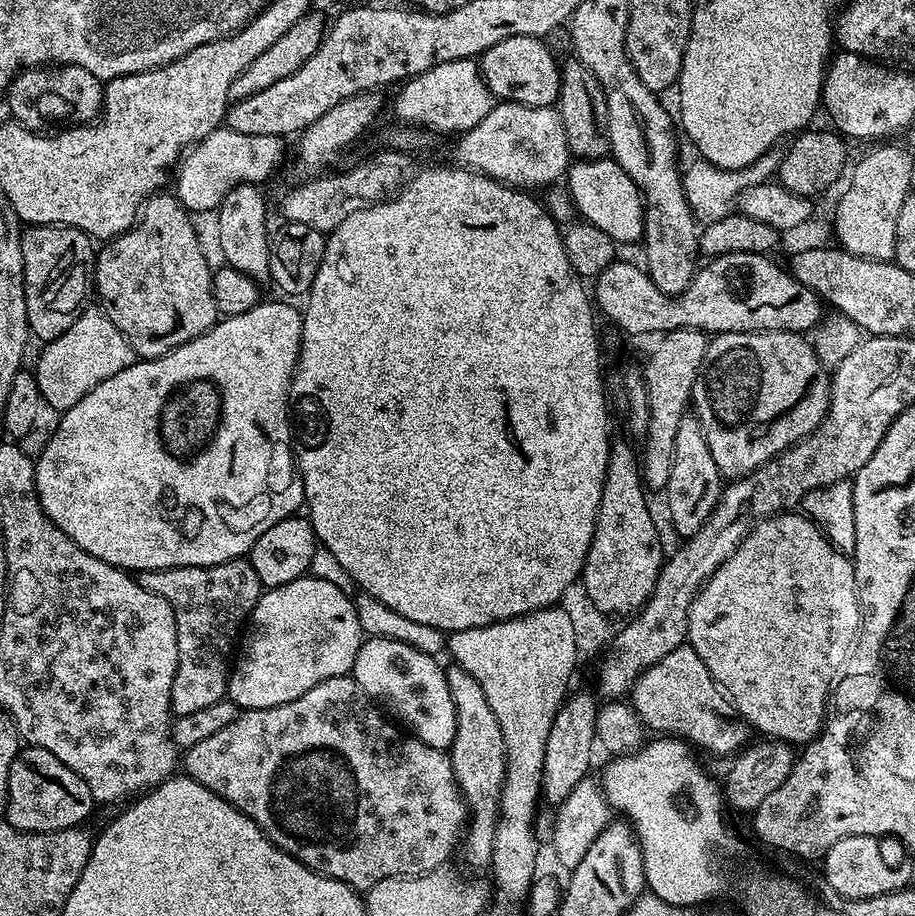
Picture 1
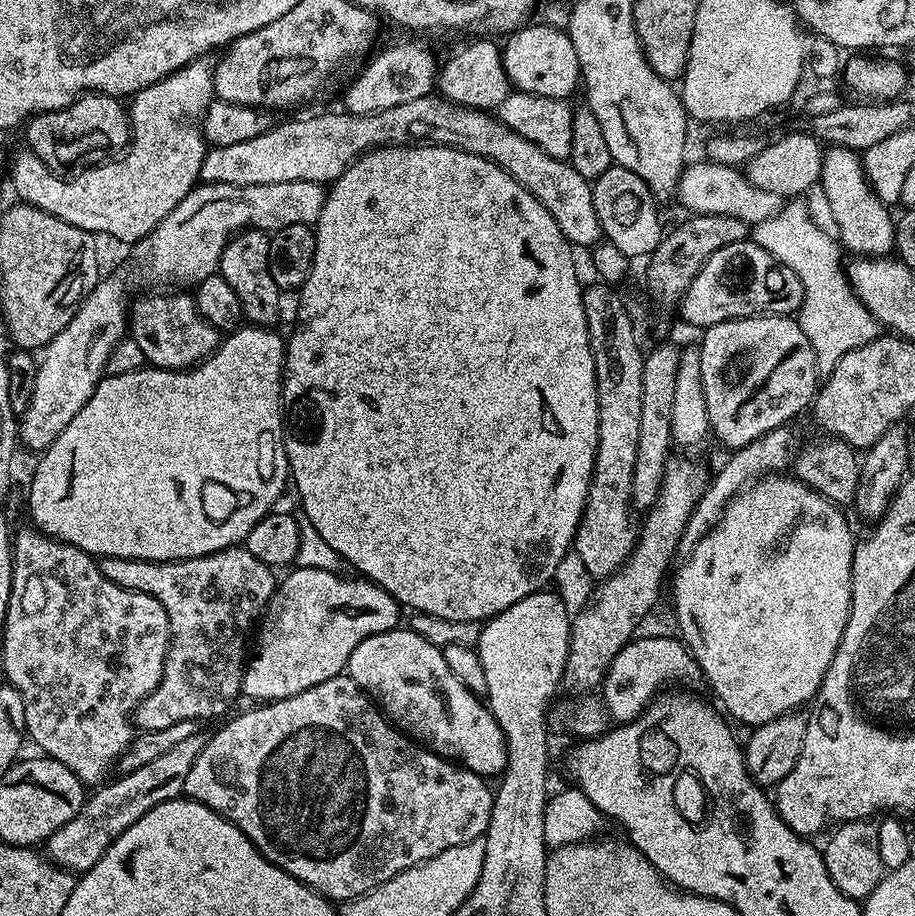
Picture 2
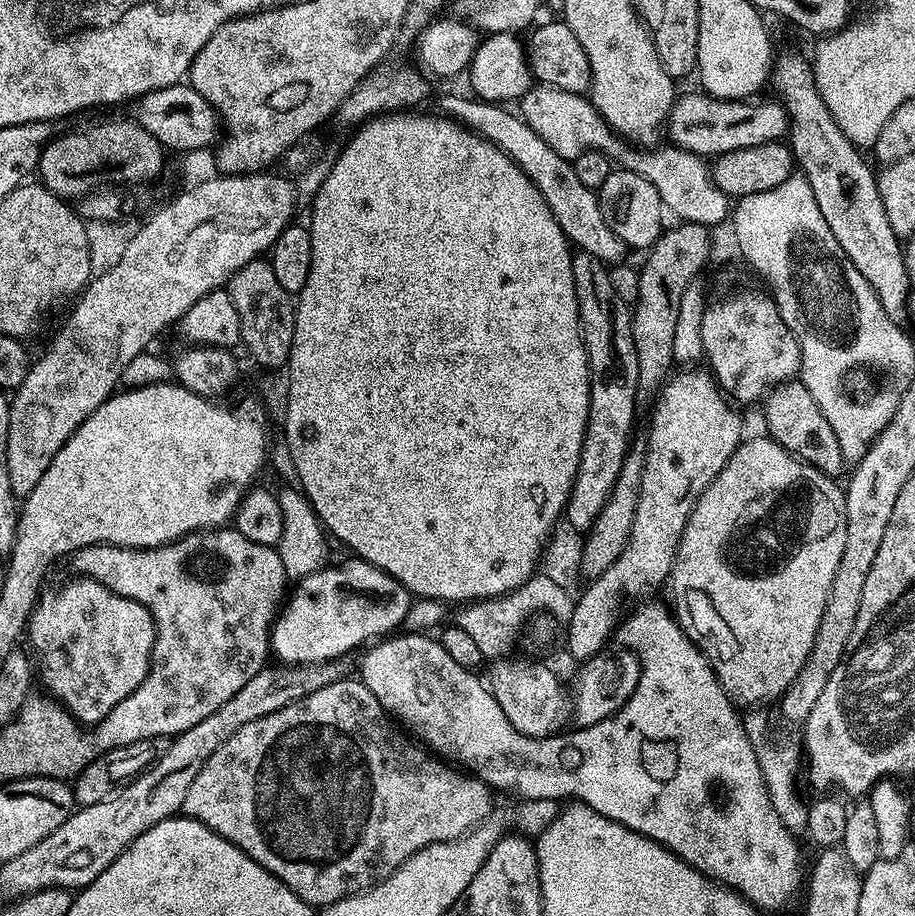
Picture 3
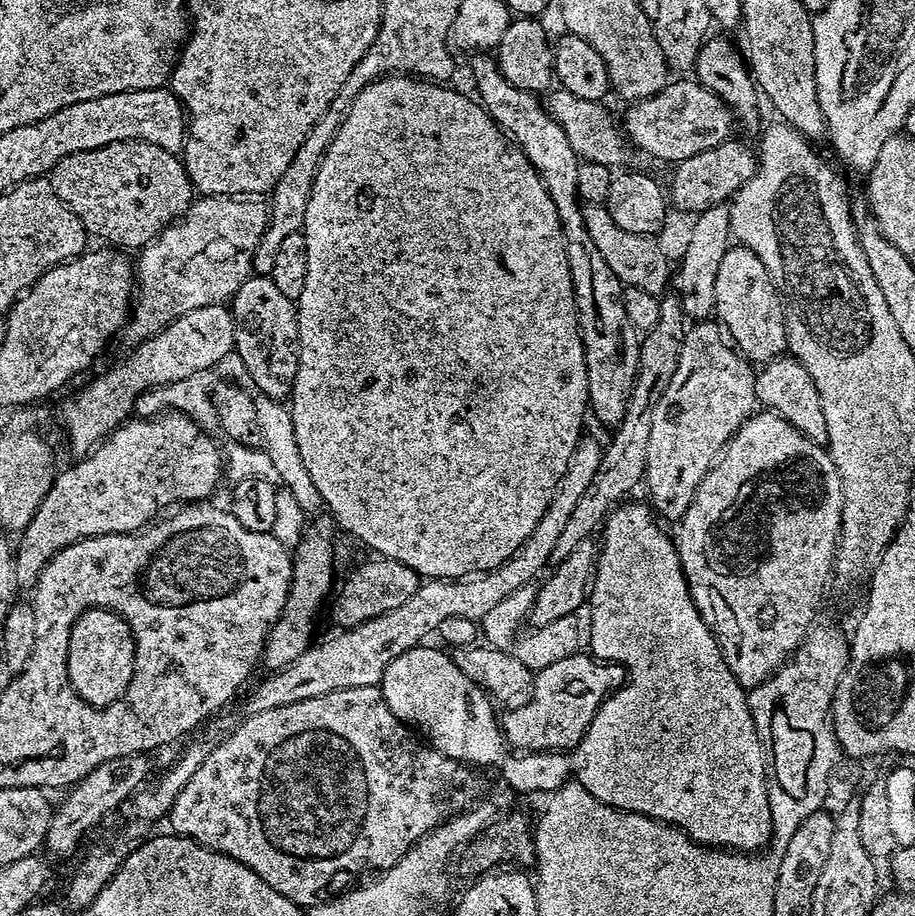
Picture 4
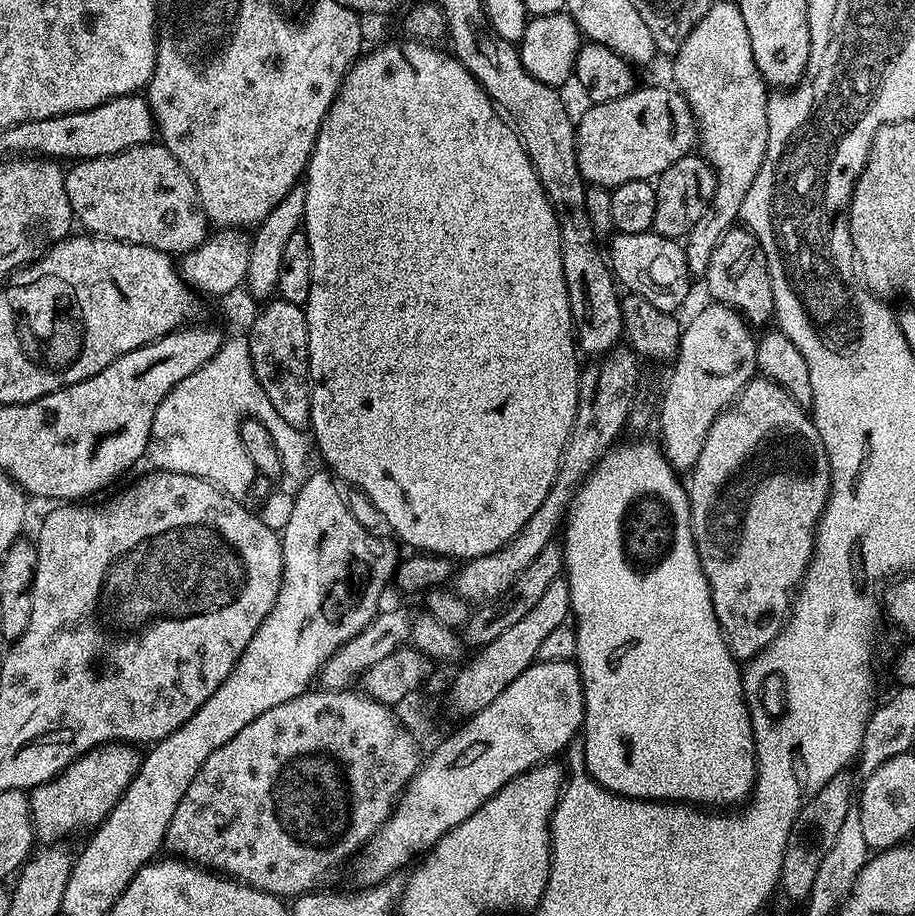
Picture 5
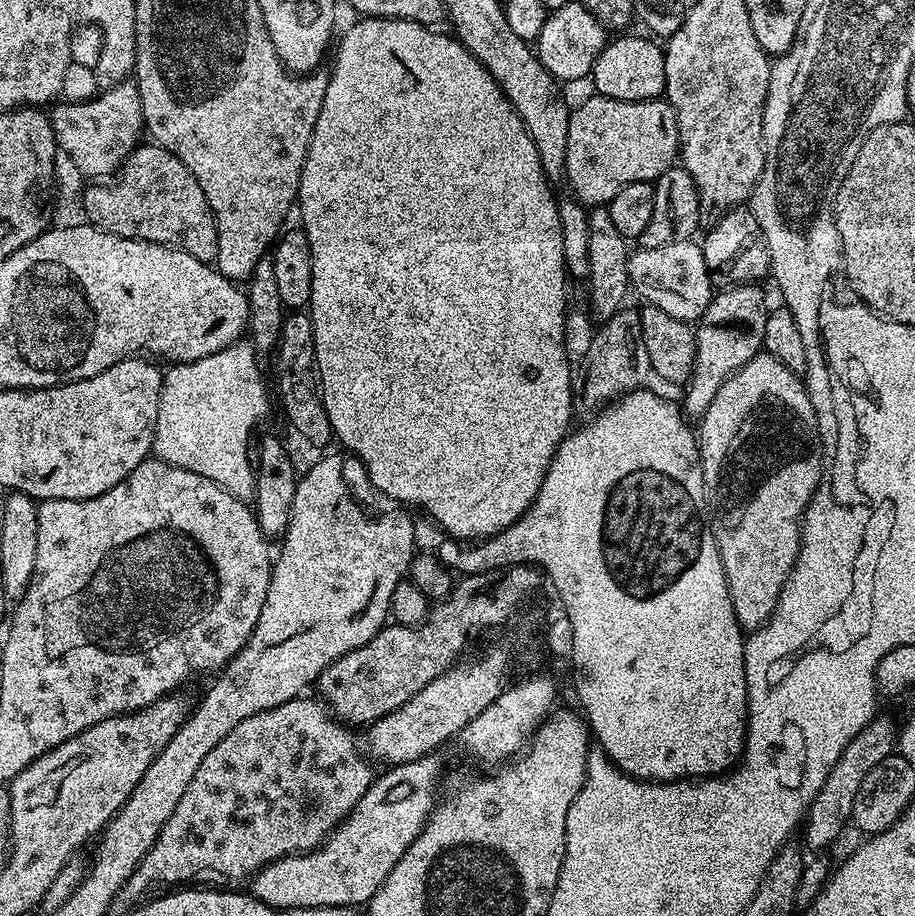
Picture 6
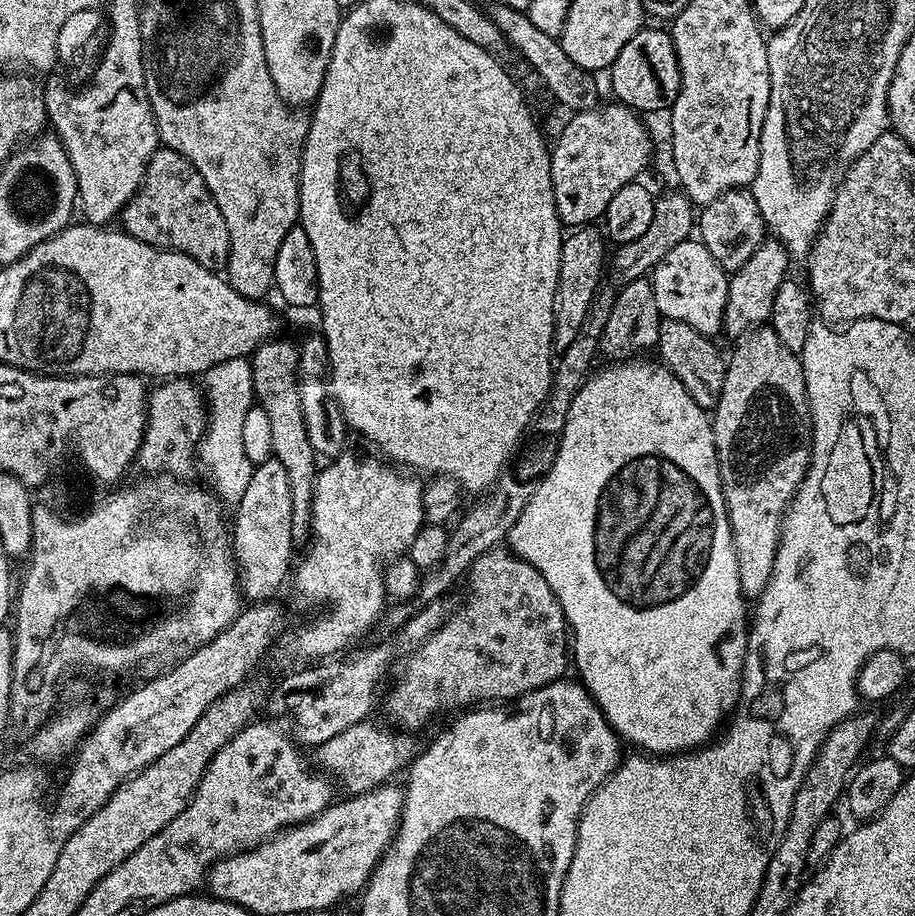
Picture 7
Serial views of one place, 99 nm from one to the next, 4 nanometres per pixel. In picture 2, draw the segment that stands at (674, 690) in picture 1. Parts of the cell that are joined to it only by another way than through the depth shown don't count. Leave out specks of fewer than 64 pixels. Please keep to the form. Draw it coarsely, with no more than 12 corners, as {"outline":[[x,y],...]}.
{"outline":[[642,636],[618,650],[602,699],[617,725],[669,686],[702,676],[683,639]]}

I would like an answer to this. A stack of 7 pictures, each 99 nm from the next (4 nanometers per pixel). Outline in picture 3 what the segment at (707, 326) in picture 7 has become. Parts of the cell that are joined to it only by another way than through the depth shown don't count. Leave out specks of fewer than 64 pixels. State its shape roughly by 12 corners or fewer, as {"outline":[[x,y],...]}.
{"outline":[[468,96],[439,111],[538,186],[569,245],[609,266],[626,245],[599,195],[515,111]]}

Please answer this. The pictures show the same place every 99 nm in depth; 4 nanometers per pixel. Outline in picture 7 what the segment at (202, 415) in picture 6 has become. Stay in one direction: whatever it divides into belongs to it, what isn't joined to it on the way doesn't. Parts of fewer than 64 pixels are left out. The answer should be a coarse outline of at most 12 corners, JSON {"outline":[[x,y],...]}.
{"outline":[[251,363],[203,373],[198,445],[215,495],[235,506],[255,468],[242,446],[254,406]]}

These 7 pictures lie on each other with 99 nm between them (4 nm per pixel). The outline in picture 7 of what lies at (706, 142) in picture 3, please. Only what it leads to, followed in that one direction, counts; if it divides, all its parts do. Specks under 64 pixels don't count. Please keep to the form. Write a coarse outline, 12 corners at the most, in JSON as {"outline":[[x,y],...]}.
{"outline":[[611,103],[569,115],[550,148],[561,225],[595,225],[653,159]]}

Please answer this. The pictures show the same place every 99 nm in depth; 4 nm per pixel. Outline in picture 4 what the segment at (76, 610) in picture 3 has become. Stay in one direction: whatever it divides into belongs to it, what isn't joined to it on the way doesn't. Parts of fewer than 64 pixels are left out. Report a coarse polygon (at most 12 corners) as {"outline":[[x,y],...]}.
{"outline":[[87,608],[68,639],[68,677],[95,708],[130,686],[134,629]]}

